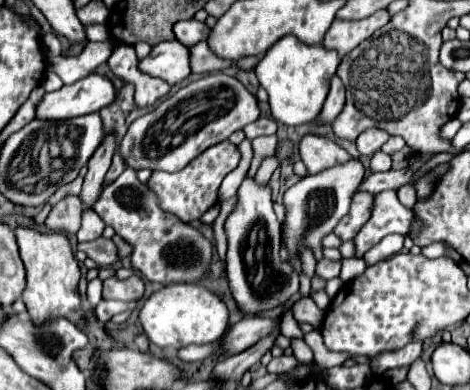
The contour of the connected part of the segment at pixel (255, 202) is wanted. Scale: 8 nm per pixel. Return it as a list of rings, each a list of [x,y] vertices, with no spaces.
[[[246,177],[238,189],[238,205],[226,219],[228,253],[226,273],[230,293],[244,315],[256,315],[284,305],[298,291],[298,271],[290,261],[280,259],[280,223],[272,209],[268,185],[260,187],[254,179]]]

